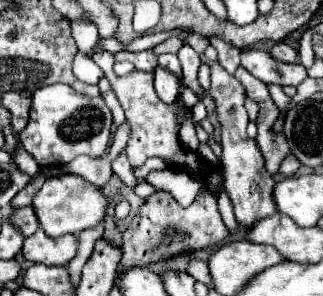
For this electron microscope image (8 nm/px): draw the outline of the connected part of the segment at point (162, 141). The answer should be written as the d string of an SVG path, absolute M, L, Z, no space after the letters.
M98 50L92 54L92 60L104 70L106 78L112 84L114 94L118 96L120 106L126 112L126 122L130 124L130 140L126 144L126 154L132 166L146 162L148 158L162 158L170 168L174 166L182 166L184 164L184 156L186 156L186 148L180 140L180 128L182 122L190 116L188 108L182 108L178 102L174 104L164 104L162 100L158 100L156 92L154 92L154 74L152 72L140 72L134 70L126 76L116 76L113 70L114 54L106 52L106 50Z

